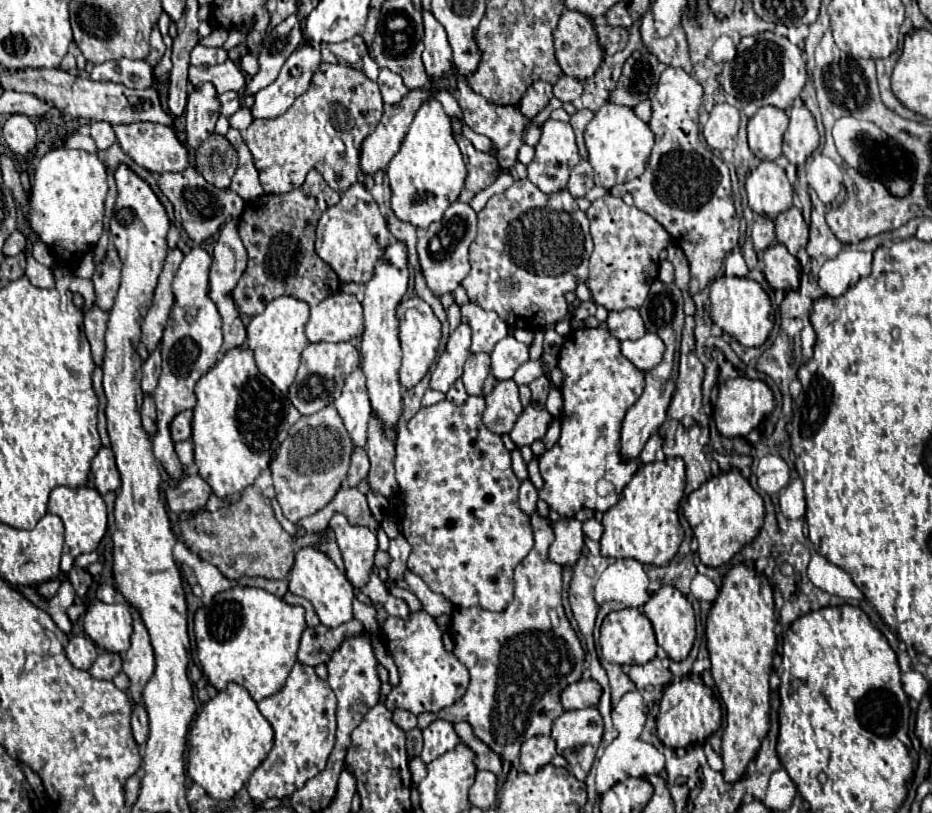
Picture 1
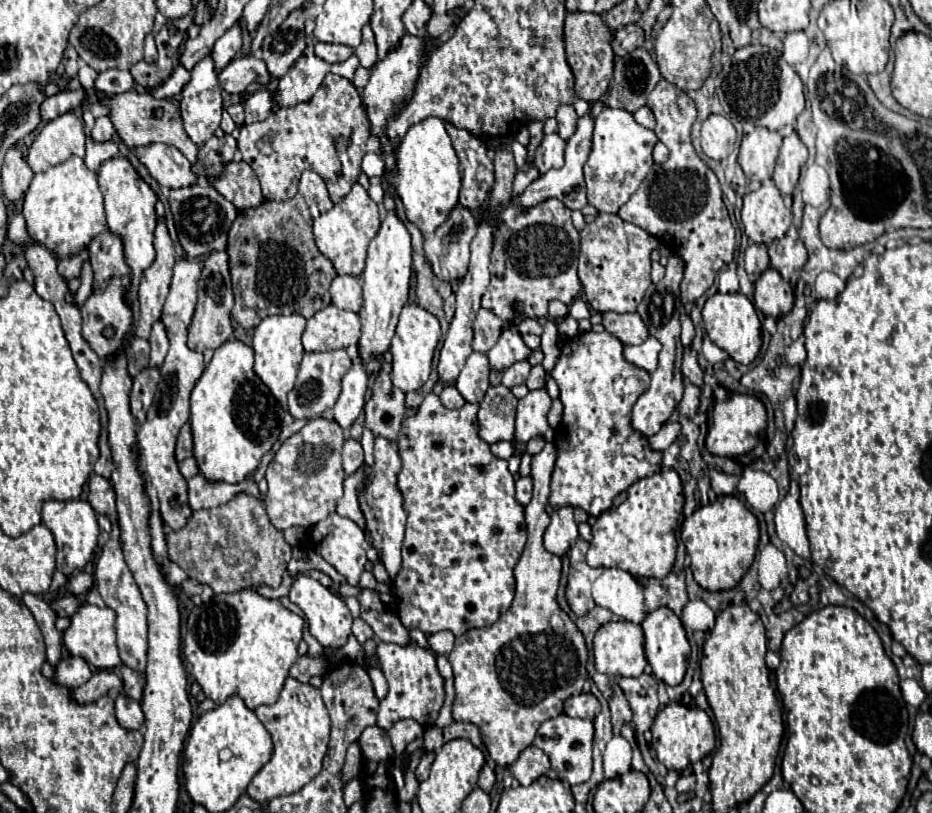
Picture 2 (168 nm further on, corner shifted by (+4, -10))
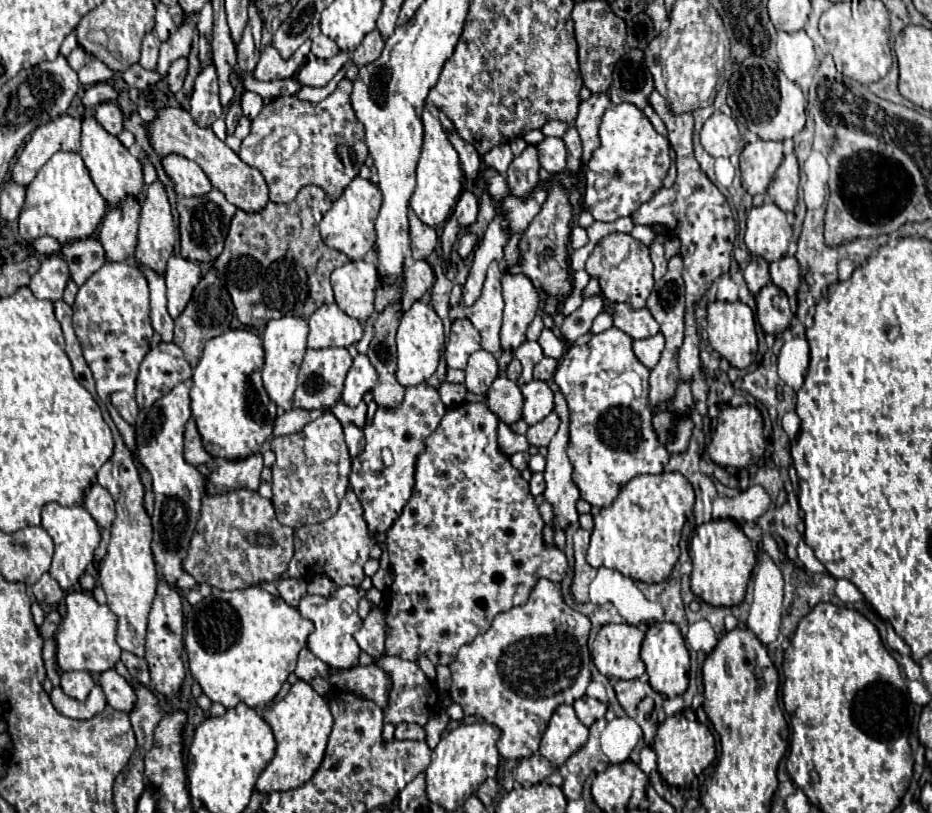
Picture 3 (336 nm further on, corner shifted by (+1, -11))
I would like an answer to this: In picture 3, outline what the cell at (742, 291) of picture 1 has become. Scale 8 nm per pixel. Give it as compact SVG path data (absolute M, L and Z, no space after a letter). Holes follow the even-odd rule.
M712 302L708 304L708 316L706 316L706 332L708 332L708 344L726 358L736 368L748 368L758 352L758 336L756 336L756 320L754 312L744 302Z

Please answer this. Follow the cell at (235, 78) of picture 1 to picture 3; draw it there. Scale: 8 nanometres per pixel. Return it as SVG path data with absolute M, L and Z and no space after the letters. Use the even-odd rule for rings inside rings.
M270 44L260 52L260 60L256 64L256 70L252 70L252 78L262 80L262 82L272 82L272 80L284 80L292 78L298 68L302 66L306 54L308 54L308 44L304 44L290 60L282 60L278 50Z

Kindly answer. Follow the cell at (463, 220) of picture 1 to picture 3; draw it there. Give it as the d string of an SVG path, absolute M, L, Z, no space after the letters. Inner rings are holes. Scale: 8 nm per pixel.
M466 190L460 194L460 200L456 202L456 208L454 208L454 214L456 214L456 220L458 224L464 228L464 226L470 226L476 222L476 216L478 216L478 200L476 200L476 194Z

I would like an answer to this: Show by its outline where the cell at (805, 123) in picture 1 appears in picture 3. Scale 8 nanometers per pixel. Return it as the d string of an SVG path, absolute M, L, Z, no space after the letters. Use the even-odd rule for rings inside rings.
M790 152L784 156L780 170L776 170L776 178L772 180L772 186L768 186L768 194L772 202L780 206L784 212L792 212L798 200L799 182L799 163L796 160L796 154Z

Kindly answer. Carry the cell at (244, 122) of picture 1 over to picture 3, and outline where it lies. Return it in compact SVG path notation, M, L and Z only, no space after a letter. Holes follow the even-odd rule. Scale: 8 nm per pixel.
M346 62L346 64L344 64L344 68L342 68L342 70L340 70L340 72L338 72L338 74L326 86L322 88L304 86L304 88L300 88L300 90L298 90L294 96L298 96L300 100L310 101L313 103L324 100L334 91L334 88L336 88L338 82L340 82L340 80L346 76L348 66L350 66L350 62Z

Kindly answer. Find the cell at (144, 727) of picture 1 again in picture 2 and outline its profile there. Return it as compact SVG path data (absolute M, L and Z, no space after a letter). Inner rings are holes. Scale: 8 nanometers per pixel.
M119 693L115 697L115 717L117 717L119 725L123 725L125 729L137 729L145 721L141 703L123 693Z

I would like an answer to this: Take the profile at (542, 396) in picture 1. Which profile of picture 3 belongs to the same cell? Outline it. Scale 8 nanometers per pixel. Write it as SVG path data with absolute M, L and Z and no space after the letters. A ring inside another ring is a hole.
M542 358L542 362L538 362L536 368L534 368L534 378L548 382L548 380L554 376L556 364L558 364L558 362L556 362L554 358Z

